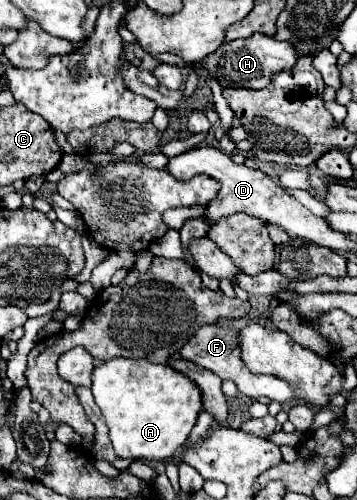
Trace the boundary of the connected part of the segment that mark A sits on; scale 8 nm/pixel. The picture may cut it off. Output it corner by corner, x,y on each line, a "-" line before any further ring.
114,358
94,368
92,394
110,428
110,440
120,458
128,460
168,460
176,448
186,444
202,408
202,396
196,384
168,364
152,364
146,358

